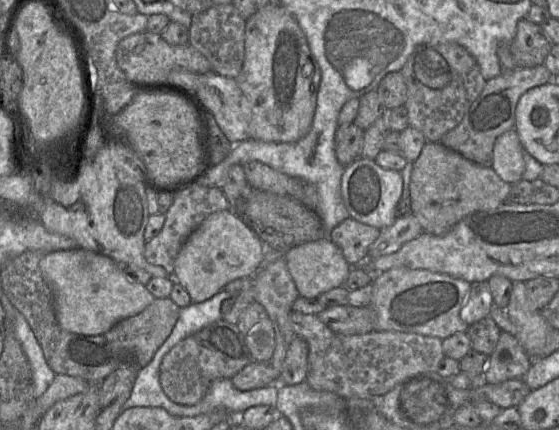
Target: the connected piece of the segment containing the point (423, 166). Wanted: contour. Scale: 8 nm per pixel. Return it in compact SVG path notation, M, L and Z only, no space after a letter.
M427 141L413 162L409 186L411 213L418 219L423 233L444 235L466 216L508 202L511 186L492 167L476 164L440 142Z

